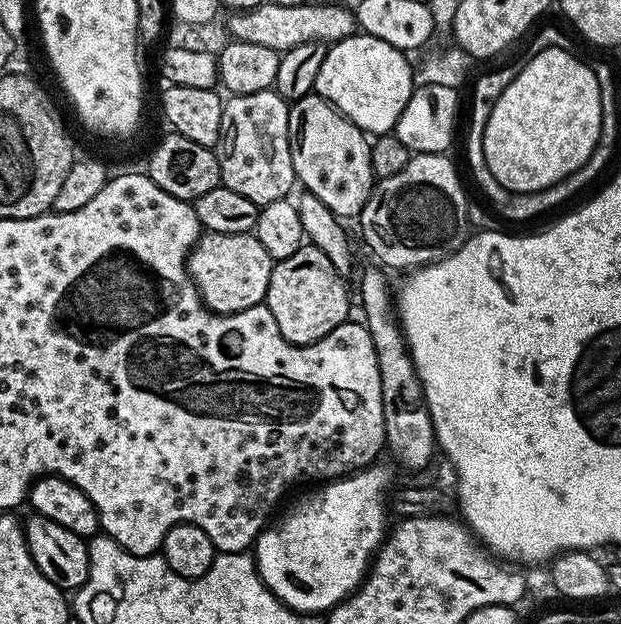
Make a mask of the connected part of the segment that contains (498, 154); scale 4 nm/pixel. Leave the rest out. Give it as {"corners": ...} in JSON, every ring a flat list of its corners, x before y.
{"corners":[[547,45,539,54,532,55,522,70,520,66,512,84,508,84,494,101,482,133,484,160,490,169,490,177,511,195,534,193,572,176,590,159,602,135,602,86,588,63,558,46]]}

